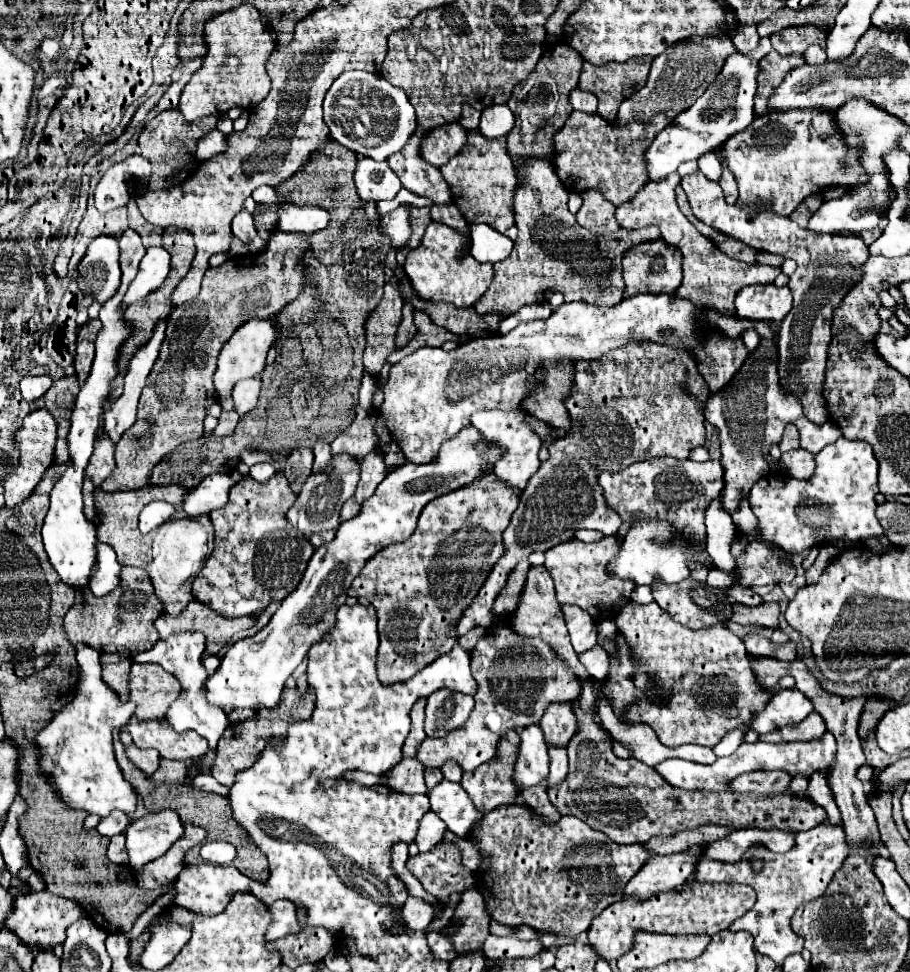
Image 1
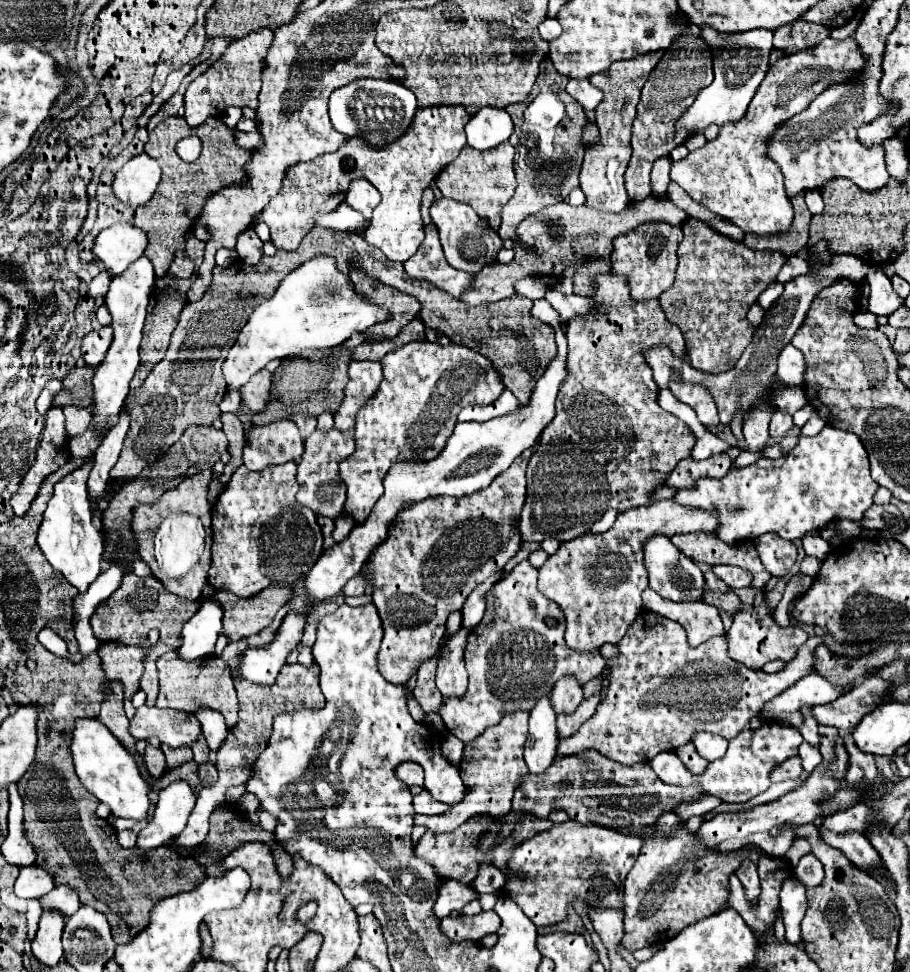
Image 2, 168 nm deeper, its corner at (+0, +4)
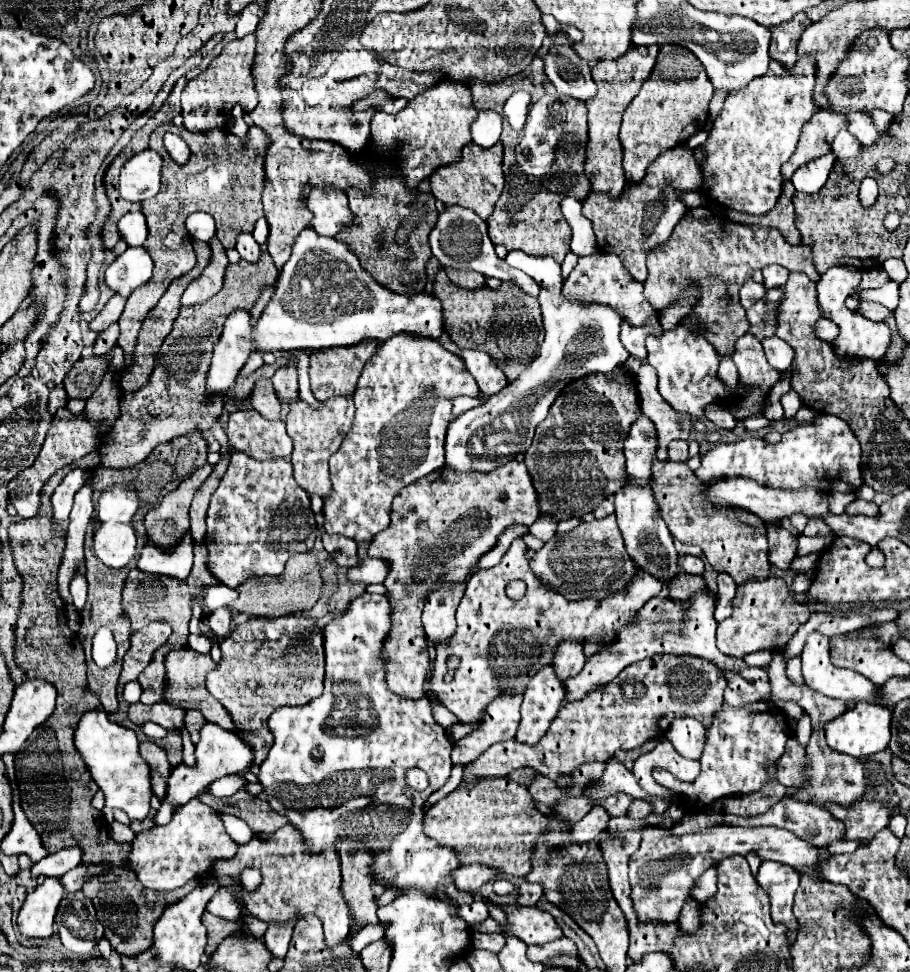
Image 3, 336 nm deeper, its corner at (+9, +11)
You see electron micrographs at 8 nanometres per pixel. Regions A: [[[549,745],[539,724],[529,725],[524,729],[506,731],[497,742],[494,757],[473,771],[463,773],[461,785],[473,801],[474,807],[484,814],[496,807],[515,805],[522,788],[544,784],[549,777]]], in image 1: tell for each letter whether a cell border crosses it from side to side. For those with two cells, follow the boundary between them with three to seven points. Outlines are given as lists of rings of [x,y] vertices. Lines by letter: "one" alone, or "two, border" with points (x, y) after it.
A: two, border (520, 731), (520, 742), (513, 775), (516, 783), (521, 788)

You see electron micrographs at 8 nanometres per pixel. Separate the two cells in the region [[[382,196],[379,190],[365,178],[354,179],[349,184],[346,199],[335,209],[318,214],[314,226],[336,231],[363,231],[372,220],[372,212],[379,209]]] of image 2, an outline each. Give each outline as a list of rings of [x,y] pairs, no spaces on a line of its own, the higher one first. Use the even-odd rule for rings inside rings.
[[[365,178],[354,179],[349,184],[349,189],[346,193],[346,203],[349,203],[353,210],[360,211],[365,220],[372,220],[372,212],[379,209],[382,196],[379,190]]]
[[[344,200],[335,209],[325,214],[318,214],[318,218],[314,221],[314,226],[347,232],[363,231],[367,224],[368,221],[360,211],[353,210],[353,207],[350,207],[349,203]]]

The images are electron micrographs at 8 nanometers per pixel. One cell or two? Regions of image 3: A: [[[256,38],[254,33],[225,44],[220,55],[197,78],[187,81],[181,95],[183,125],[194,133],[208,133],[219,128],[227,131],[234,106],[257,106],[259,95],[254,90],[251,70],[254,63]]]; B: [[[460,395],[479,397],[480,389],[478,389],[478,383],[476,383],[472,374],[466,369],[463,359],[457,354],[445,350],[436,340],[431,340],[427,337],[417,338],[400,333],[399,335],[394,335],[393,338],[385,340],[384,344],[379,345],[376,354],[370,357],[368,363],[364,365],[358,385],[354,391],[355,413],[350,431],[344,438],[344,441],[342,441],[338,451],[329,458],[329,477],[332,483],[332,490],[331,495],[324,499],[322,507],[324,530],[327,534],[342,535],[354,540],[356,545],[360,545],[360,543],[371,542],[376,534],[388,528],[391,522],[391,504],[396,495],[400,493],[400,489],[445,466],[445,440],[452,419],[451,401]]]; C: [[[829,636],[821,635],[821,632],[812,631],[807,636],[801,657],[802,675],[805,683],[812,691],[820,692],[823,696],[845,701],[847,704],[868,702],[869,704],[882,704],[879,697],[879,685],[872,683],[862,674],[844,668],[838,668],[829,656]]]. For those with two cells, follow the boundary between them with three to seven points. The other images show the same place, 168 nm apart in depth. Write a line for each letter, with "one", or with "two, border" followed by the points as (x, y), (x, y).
A: one
B: one
C: one

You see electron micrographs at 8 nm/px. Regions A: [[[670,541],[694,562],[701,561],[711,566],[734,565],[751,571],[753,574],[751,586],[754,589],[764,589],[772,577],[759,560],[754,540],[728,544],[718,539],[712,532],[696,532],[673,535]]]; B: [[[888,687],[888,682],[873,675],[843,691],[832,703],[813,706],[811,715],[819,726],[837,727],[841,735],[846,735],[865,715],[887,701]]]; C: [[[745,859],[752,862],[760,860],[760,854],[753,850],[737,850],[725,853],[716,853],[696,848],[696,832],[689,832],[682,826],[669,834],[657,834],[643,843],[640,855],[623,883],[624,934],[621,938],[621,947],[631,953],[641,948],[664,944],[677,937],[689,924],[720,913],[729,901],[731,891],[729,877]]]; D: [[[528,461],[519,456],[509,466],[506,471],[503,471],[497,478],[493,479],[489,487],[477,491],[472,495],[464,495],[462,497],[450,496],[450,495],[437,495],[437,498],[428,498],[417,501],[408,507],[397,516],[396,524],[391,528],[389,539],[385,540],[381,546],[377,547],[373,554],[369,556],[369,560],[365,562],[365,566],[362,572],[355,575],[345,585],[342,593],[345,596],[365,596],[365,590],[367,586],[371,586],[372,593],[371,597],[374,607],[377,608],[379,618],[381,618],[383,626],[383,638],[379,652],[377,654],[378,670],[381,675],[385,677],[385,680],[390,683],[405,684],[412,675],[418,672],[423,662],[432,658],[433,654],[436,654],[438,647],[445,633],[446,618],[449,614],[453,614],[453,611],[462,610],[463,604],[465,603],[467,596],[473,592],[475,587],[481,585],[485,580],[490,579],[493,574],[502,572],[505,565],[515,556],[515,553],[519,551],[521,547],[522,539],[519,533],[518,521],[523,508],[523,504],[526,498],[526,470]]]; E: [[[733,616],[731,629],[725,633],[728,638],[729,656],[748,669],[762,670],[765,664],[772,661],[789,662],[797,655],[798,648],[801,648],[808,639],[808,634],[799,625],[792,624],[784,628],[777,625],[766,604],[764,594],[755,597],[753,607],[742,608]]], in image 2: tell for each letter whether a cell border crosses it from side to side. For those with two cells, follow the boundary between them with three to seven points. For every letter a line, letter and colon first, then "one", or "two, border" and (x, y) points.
A: one
B: one
C: one
D: one
E: one

